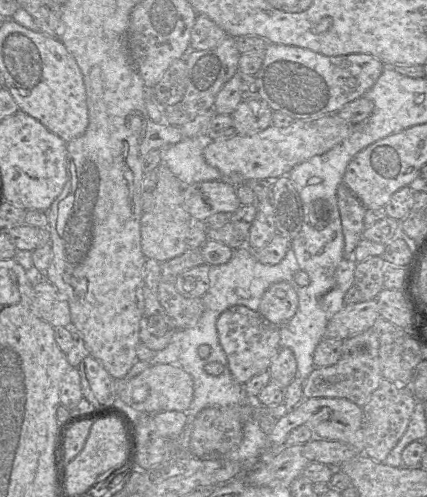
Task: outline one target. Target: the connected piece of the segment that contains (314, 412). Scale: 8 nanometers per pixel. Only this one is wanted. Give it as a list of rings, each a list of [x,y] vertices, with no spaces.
[[[309,398],[304,399],[288,414],[280,418],[267,437],[271,446],[282,446],[285,445],[291,430],[305,425],[313,431],[314,438],[338,440],[351,446],[358,454],[364,454],[365,436],[362,420],[362,407],[346,398]]]

